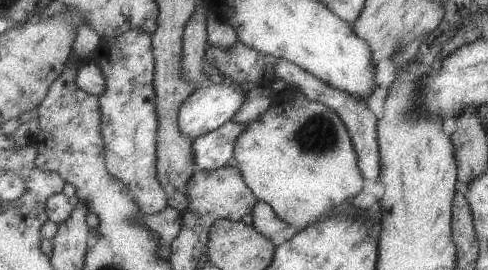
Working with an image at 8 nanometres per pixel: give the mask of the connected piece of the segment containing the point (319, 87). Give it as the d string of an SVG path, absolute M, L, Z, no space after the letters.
M279 61L279 63L275 65L275 74L275 79L278 81L285 81L295 87L301 87L303 93L305 93L309 99L333 108L333 111L336 111L341 116L341 119L344 119L356 147L361 171L364 172L366 179L379 181L379 177L382 176L382 160L380 157L378 133L380 119L376 117L376 113L373 113L373 110L369 108L369 103L367 105L365 99L357 99L357 97L349 95L347 91L339 91L339 89L327 85L323 79L315 77L315 75L305 71L305 69L301 69L299 65L291 61Z

